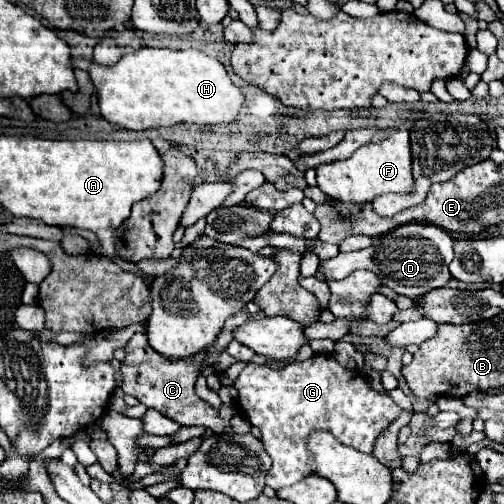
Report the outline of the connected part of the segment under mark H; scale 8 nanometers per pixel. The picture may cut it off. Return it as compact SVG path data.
M141 47L137 51L125 53L117 65L101 67L91 63L89 77L97 89L97 101L101 115L121 127L121 129L151 129L151 127L171 127L177 123L195 123L195 125L213 125L235 121L243 105L243 93L235 87L225 71L225 67L201 53L199 49L167 49L167 47Z

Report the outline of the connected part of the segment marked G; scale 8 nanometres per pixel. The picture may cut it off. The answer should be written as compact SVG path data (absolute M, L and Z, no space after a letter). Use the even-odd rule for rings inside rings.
M313 355L307 361L279 369L247 363L233 387L239 391L239 411L261 431L263 447L273 461L267 485L275 491L311 473L309 455L299 455L299 445L313 429L325 429L341 443L371 453L375 437L401 413L401 407L387 393L375 391L357 369L339 365L333 355Z

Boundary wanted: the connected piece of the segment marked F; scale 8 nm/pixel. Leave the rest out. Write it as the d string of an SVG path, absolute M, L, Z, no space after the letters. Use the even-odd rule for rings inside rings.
M395 129L391 137L379 143L367 143L359 147L349 159L325 163L315 171L317 171L317 185L325 195L349 203L373 201L375 197L385 193L407 193L413 187L409 133L407 129Z

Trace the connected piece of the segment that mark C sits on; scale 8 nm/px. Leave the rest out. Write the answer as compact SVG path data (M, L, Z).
M241 311L233 317L229 317L225 321L225 327L221 329L221 335L217 335L217 341L213 341L213 347L199 351L197 355L193 355L193 359L165 359L165 355L157 355L157 351L153 351L153 347L149 347L145 333L135 333L129 339L129 343L123 347L125 359L121 361L122 390L125 394L139 399L145 407L157 409L161 415L177 421L179 425L201 425L201 427L209 427L217 433L229 433L231 431L229 423L223 421L209 403L205 403L203 399L199 399L195 395L193 383L201 375L199 369L201 369L203 361L213 353L225 351L227 343L233 339L233 329L237 325L243 325L249 319L251 319L249 311Z

